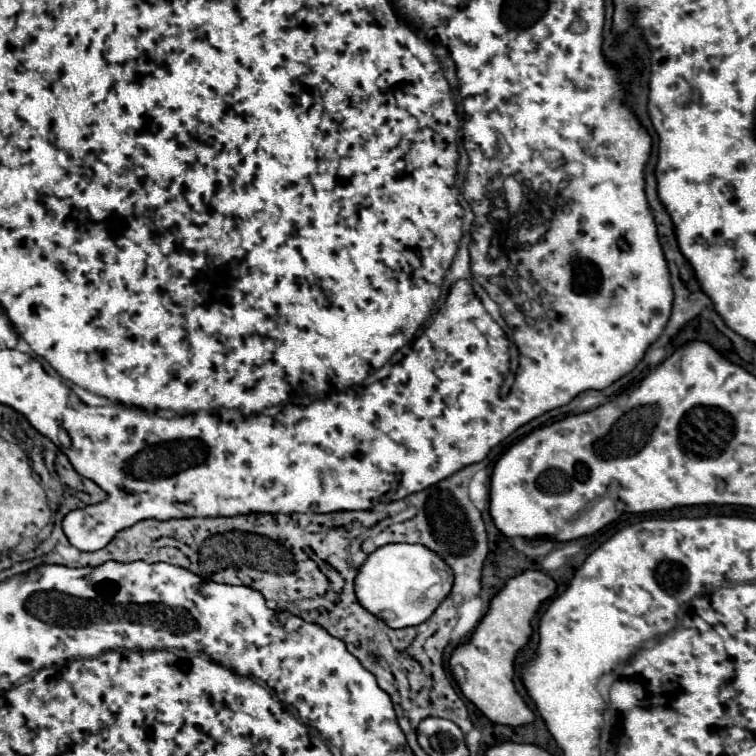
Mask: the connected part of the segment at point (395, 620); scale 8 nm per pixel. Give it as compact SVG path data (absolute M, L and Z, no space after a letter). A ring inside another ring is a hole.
M386 544L372 552L356 576L358 602L390 628L418 626L428 620L454 586L454 572L440 554L422 544Z

